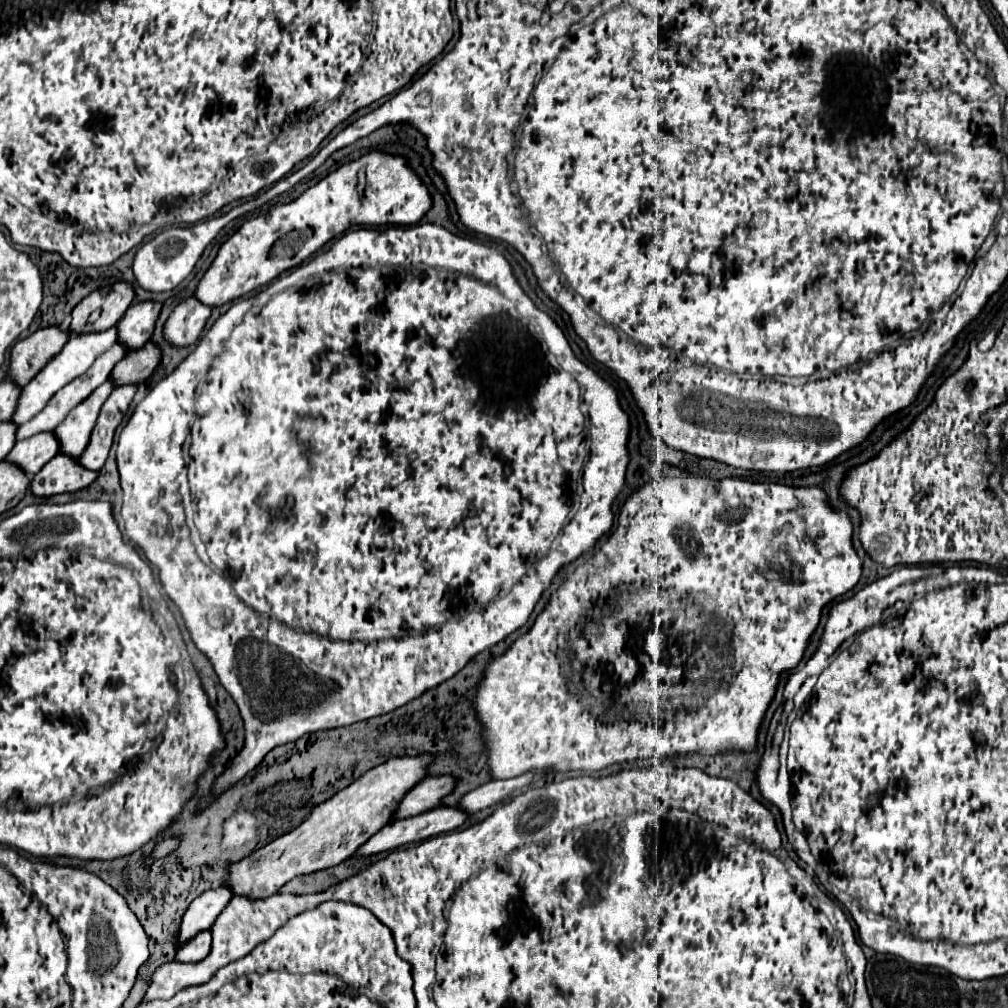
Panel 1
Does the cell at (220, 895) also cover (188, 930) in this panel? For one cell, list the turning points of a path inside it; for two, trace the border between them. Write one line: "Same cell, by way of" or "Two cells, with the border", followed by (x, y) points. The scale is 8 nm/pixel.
Same cell, by way of (201, 905)

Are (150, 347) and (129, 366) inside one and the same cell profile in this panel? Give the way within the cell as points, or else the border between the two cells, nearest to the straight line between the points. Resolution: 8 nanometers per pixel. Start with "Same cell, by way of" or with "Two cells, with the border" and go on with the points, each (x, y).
Same cell, by way of (144, 362)

